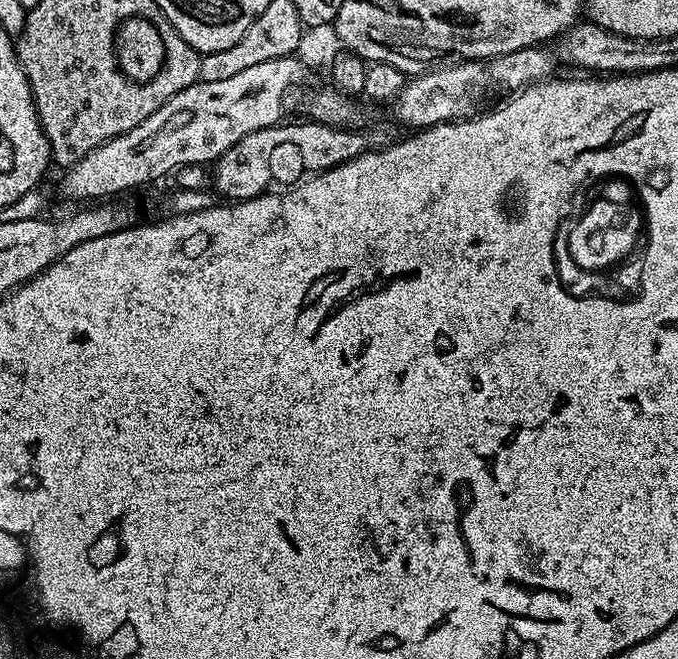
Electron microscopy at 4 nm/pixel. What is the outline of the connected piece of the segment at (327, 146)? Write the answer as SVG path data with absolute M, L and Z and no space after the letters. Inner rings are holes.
M281 122L274 128L254 130L242 138L226 154L214 161L210 172L210 180L228 202L249 200L255 196L263 196L265 192L276 186L292 186L305 179L306 174L324 172L336 164L345 164L350 158L361 156L369 151L370 145L381 143L380 136L372 132L367 136L364 132L352 132L348 126L330 124L288 124ZM368 140L372 144L368 144ZM276 183L276 184L272 184Z

